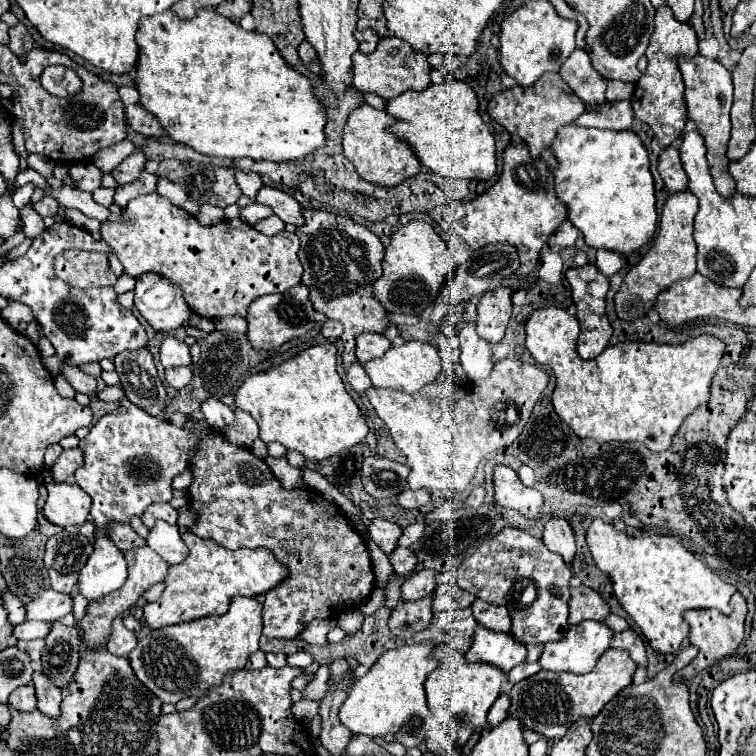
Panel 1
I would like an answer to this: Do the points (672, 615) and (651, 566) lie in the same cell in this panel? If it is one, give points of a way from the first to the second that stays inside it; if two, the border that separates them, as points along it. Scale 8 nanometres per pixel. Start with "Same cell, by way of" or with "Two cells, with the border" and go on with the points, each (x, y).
Same cell, by way of (652, 611)

